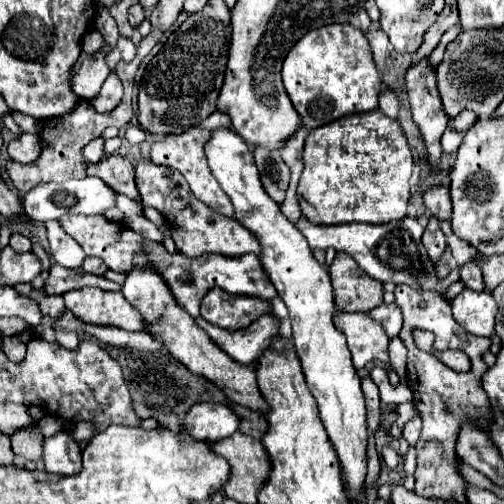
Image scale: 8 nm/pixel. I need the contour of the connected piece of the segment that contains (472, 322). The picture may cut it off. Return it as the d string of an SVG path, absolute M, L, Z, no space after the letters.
M466 288L452 300L454 320L474 336L494 334L496 302L490 292L474 292Z

